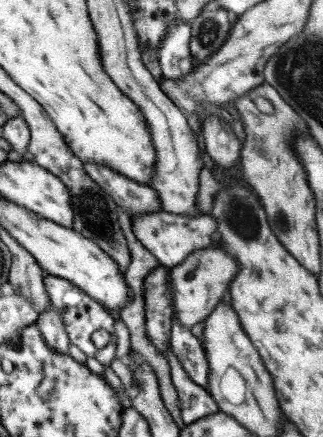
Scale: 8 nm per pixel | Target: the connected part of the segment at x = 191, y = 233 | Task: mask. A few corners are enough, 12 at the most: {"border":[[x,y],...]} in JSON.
{"border":[[141,214],[137,239],[174,268],[208,247],[208,214]]}

